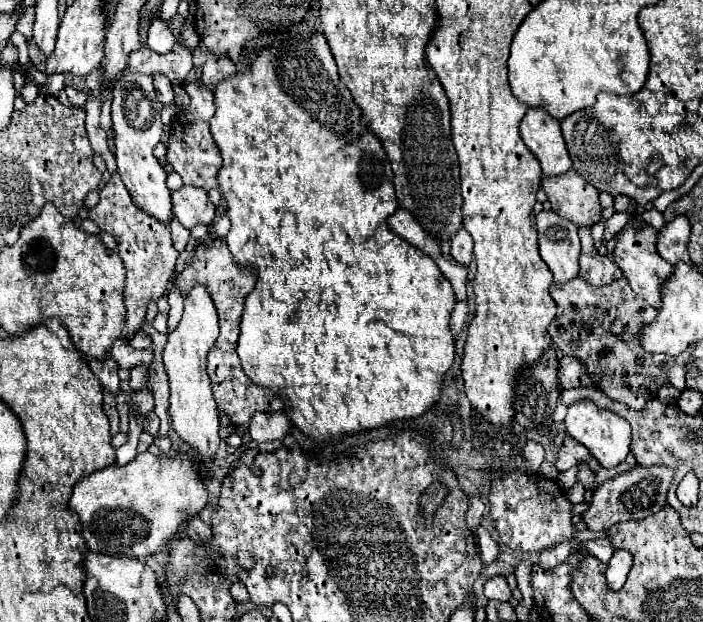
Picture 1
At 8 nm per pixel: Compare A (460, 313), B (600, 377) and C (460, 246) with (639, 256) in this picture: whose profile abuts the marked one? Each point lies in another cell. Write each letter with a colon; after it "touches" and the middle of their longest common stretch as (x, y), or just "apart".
A: apart
B: touches (638, 294)
C: apart

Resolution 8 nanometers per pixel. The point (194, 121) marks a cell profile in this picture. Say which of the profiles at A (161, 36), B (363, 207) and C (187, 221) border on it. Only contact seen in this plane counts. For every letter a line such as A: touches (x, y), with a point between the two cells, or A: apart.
A: apart
B: touches (210, 129)
C: touches (196, 186)

